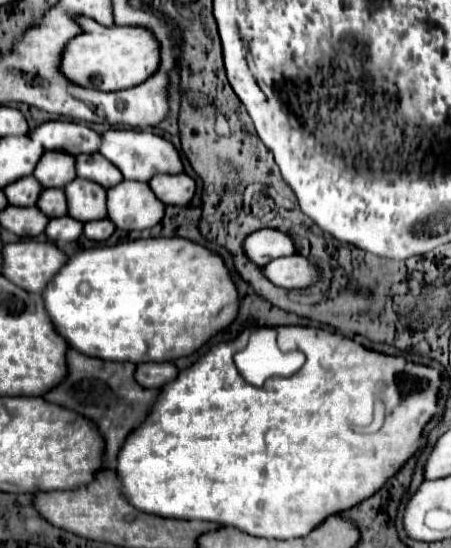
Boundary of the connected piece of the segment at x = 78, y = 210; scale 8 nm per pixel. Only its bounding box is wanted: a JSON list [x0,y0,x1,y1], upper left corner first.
[63,179,107,221]

